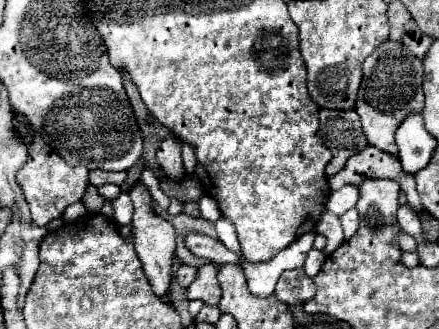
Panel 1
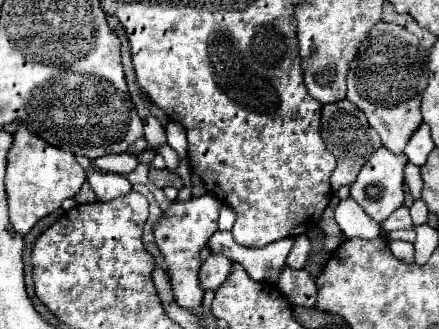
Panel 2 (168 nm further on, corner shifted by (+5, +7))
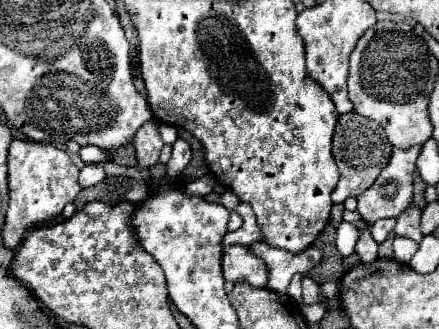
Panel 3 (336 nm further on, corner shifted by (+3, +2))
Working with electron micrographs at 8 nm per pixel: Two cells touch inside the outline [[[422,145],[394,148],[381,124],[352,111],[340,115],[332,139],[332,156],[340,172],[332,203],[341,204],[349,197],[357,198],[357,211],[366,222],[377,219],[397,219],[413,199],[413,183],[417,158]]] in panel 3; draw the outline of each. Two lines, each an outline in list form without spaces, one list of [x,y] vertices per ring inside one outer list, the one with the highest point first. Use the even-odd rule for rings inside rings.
[[[352,111],[340,115],[332,139],[332,156],[340,172],[332,203],[341,204],[349,197],[357,198],[375,183],[380,172],[389,164],[394,147],[389,143],[381,124]]]
[[[422,145],[411,146],[411,148],[394,148],[389,164],[383,168],[375,183],[370,189],[357,197],[357,211],[366,222],[375,223],[377,219],[397,219],[399,214],[413,199],[413,183],[416,171],[417,158],[421,152]]]

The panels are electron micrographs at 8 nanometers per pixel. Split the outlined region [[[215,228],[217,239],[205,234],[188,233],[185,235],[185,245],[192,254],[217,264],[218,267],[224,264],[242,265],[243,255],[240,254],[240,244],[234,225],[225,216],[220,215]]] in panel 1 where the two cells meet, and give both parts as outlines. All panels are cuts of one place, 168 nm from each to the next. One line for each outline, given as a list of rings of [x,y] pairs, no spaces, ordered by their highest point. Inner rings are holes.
[[[220,215],[220,218],[216,220],[215,230],[217,233],[217,239],[234,253],[241,253],[240,244],[237,238],[237,233],[234,225],[227,220],[225,216]]]
[[[188,233],[185,235],[185,245],[192,254],[217,264],[218,267],[224,264],[242,265],[243,255],[228,250],[220,240],[205,234]]]

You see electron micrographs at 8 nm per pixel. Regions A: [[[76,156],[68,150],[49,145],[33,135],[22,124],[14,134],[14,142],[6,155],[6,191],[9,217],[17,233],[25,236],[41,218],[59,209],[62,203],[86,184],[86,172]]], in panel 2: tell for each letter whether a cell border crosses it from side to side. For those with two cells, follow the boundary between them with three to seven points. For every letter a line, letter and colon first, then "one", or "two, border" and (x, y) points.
A: one

